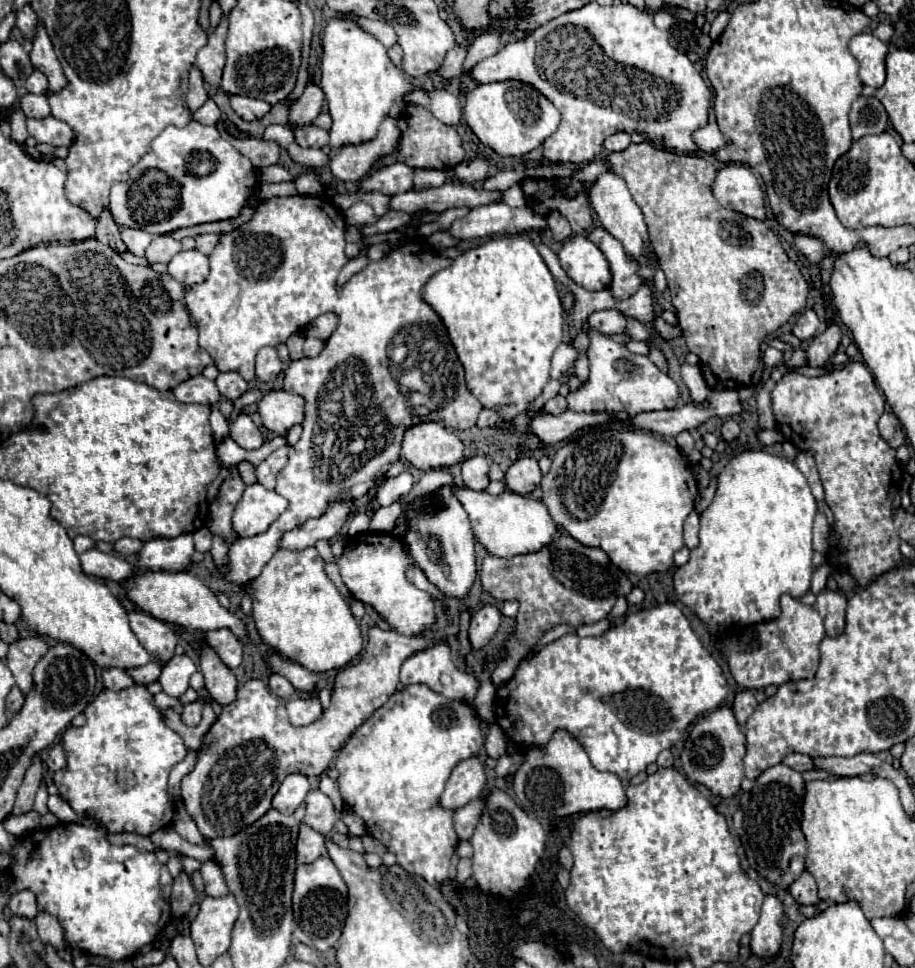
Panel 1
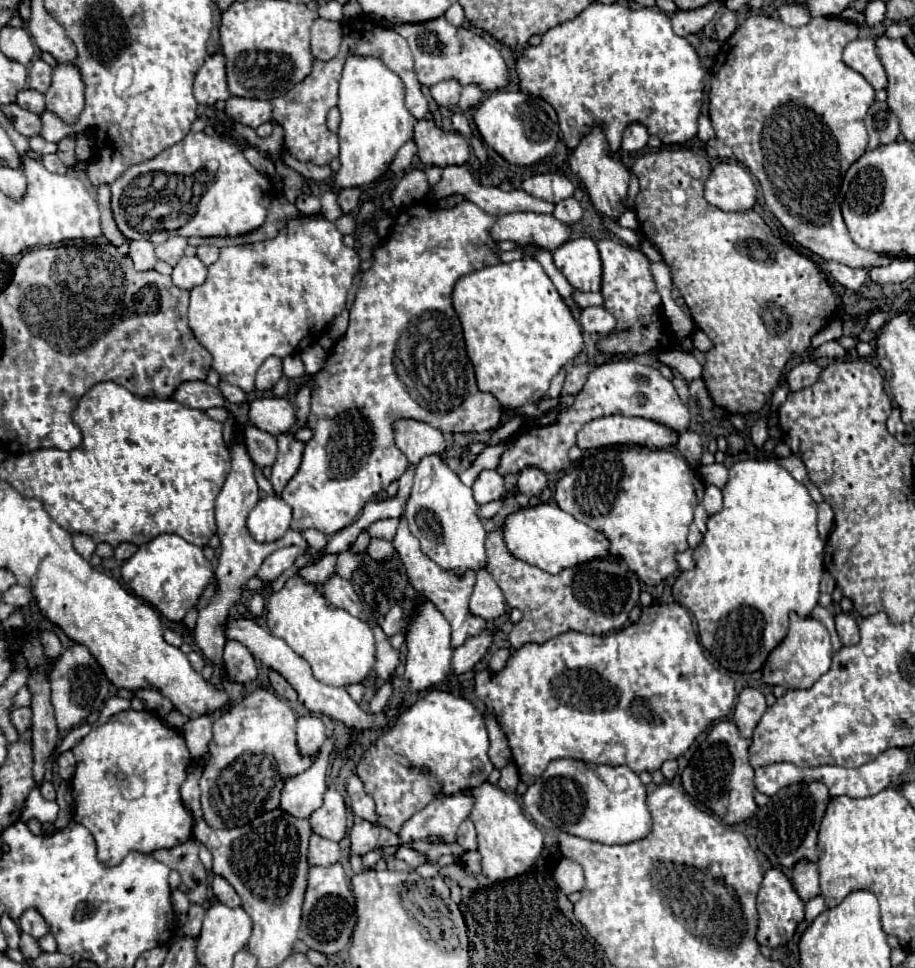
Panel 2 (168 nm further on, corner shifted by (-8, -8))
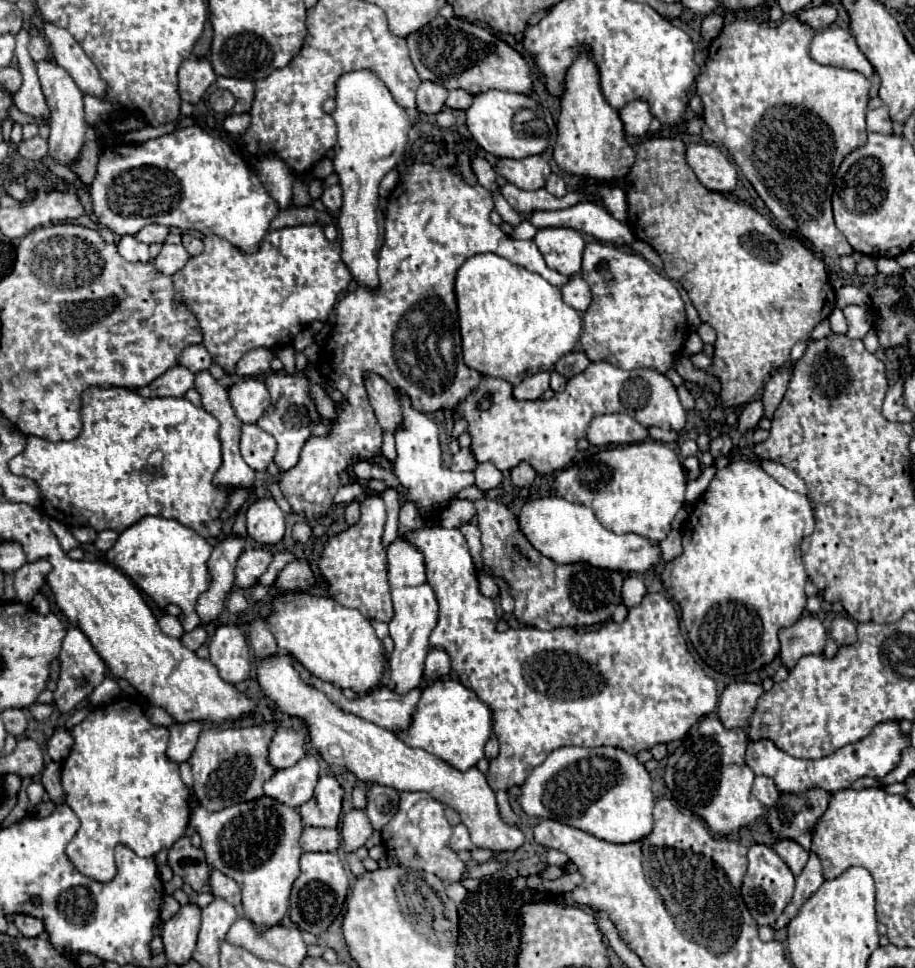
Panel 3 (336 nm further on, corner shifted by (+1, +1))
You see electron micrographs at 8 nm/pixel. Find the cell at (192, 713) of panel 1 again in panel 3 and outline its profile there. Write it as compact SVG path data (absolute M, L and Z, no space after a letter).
M189 722L189 724L173 723L169 730L167 758L175 764L183 764L191 758L195 746L197 746L201 724L199 722Z

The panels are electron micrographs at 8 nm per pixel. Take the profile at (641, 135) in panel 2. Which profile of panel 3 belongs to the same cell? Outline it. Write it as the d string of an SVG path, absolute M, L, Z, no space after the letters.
M633 100L621 108L621 120L625 122L625 132L629 136L643 136L653 120L649 104L645 100Z

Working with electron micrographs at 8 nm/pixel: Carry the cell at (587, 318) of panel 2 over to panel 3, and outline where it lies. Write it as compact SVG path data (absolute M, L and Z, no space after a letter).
M573 274L569 276L569 282L565 286L561 286L561 294L563 294L563 300L579 310L579 312L585 312L591 304L591 294L589 294L589 286L587 282L583 280L581 274Z

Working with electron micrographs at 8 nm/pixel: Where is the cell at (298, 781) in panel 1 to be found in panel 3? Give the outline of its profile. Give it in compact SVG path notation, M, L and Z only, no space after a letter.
M305 756L295 766L277 770L263 786L265 796L275 798L291 808L299 808L313 796L317 776L319 776L319 764L315 756Z

